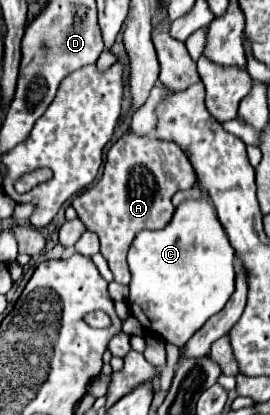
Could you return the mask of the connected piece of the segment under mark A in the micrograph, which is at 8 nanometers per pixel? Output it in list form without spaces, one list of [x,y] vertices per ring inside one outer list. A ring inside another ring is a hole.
[[[124,134],[106,154],[102,178],[72,200],[78,218],[88,230],[100,238],[100,252],[108,260],[108,266],[118,284],[130,282],[130,270],[126,262],[128,248],[138,232],[164,228],[174,214],[172,196],[178,190],[188,190],[196,184],[196,174],[182,150],[174,142],[160,142],[150,136]]]

